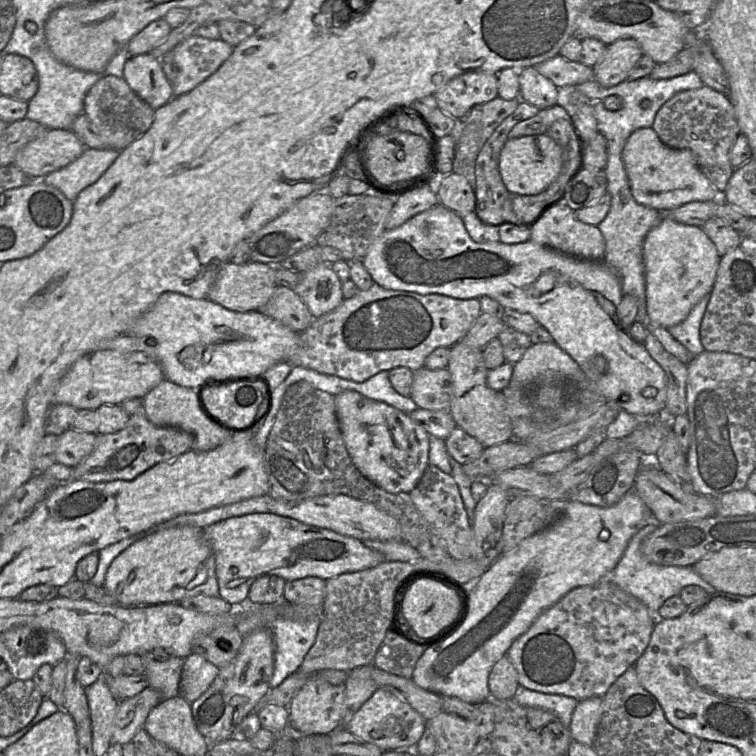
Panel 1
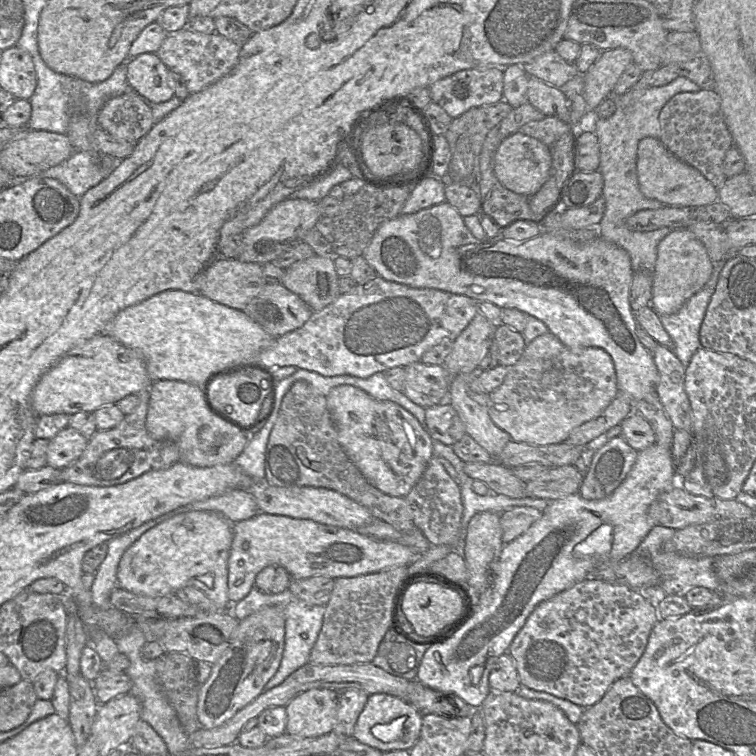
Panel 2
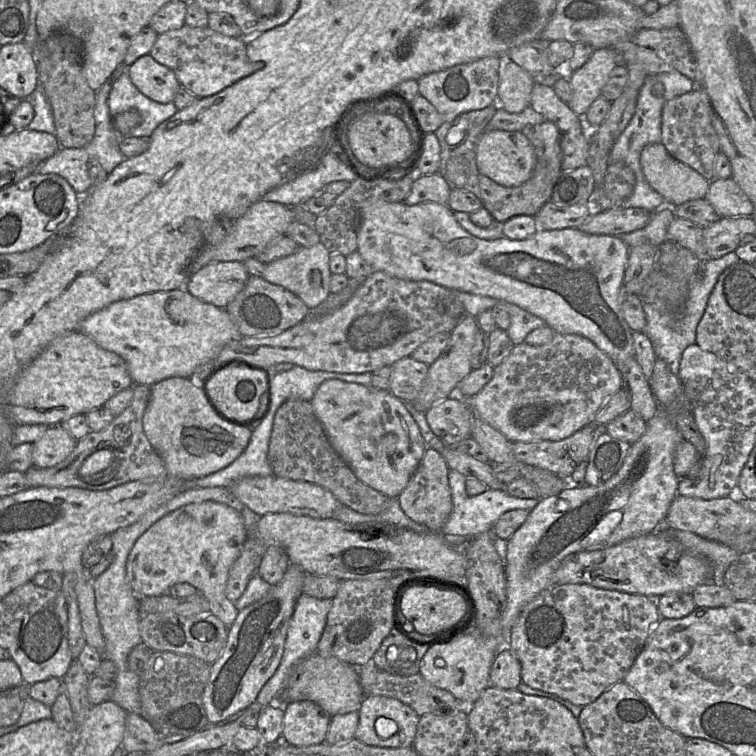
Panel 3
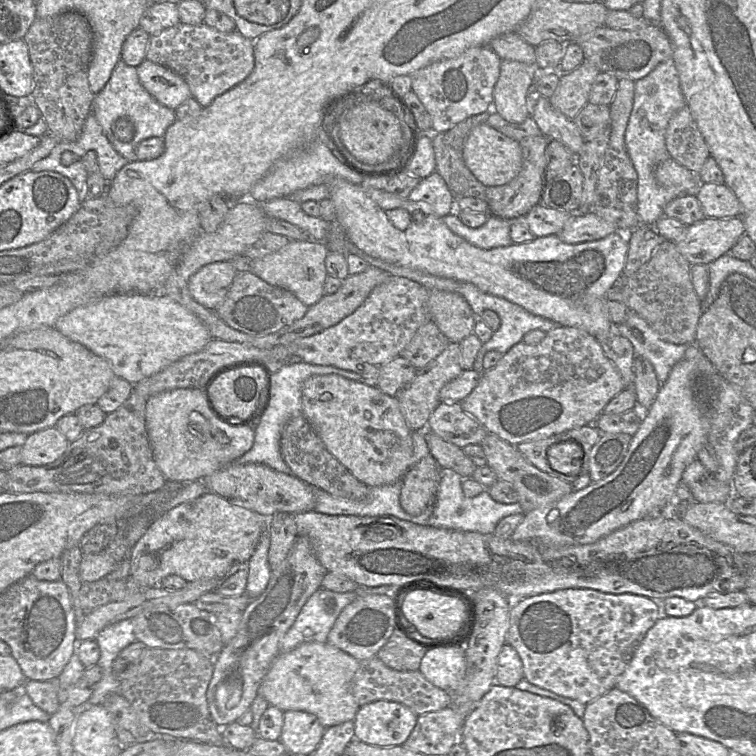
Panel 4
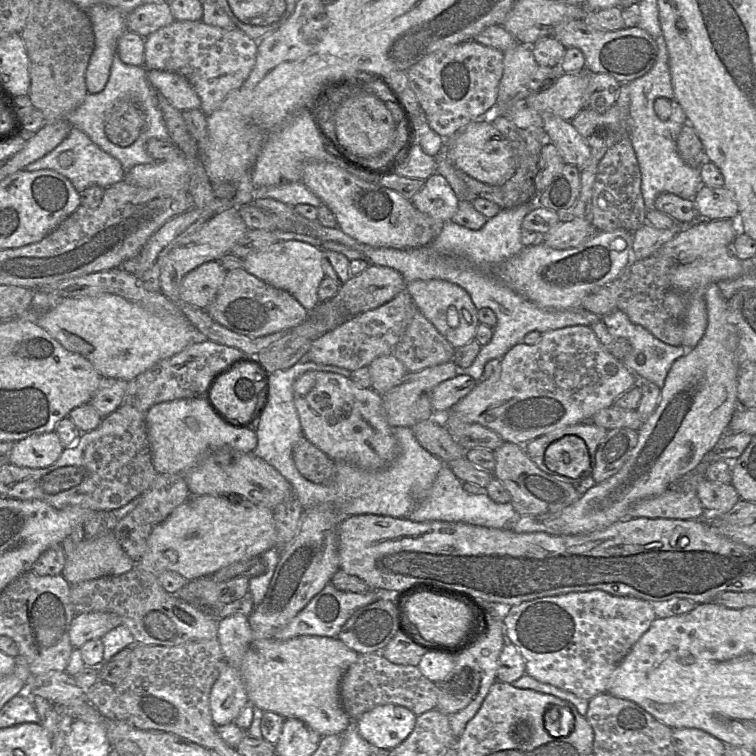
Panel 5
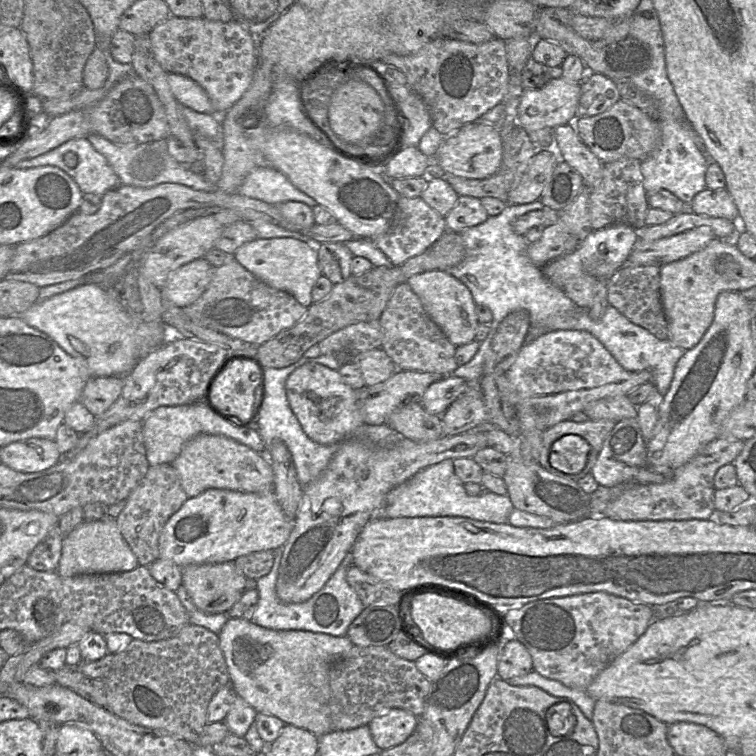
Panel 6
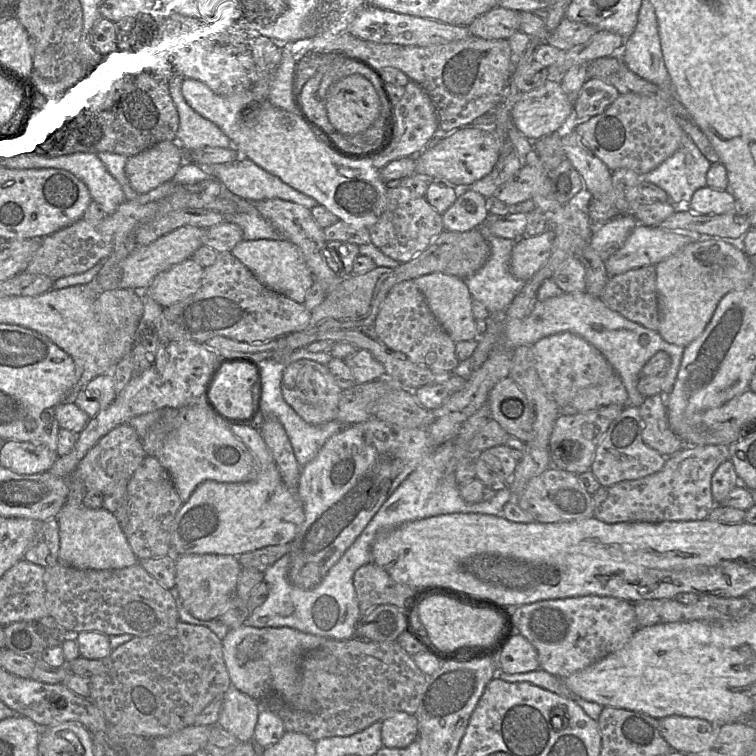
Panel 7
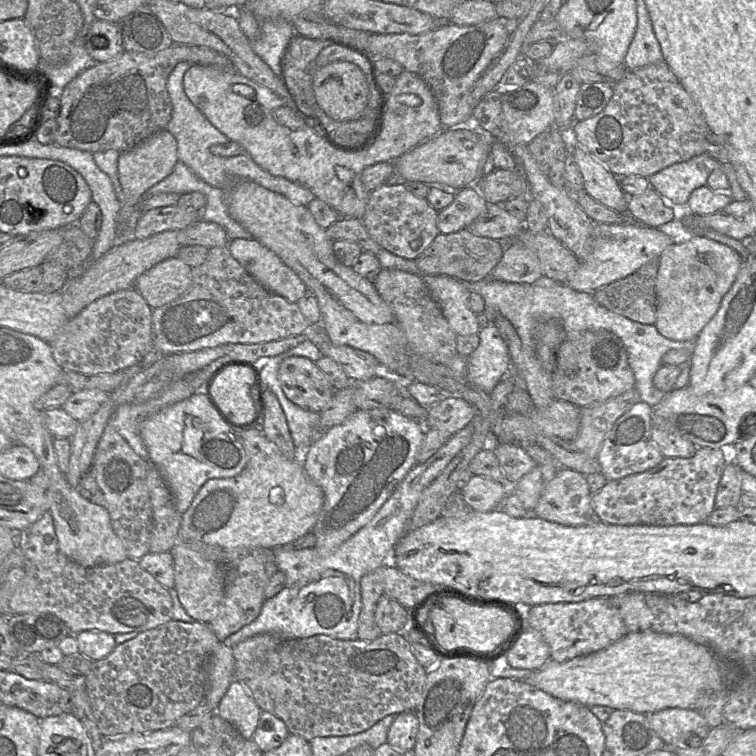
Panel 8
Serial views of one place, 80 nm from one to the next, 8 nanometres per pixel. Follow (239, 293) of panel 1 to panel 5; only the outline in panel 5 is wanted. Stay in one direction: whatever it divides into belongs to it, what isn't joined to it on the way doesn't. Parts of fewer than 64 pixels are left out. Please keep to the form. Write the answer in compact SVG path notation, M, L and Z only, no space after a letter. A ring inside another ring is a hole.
M208 261L188 272L180 285L180 297L206 309L217 296L227 271L219 261Z

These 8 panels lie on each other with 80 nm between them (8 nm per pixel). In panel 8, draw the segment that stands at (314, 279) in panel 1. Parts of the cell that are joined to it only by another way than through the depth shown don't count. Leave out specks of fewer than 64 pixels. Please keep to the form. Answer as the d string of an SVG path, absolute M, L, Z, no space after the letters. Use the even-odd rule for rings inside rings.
M235 239L228 244L232 257L264 288L289 302L297 302L306 286L278 255L254 239Z

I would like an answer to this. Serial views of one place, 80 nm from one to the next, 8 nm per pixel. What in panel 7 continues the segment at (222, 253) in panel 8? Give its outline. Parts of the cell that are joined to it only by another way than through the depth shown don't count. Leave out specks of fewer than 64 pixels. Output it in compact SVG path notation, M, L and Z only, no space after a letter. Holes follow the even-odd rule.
M231 251L218 252L211 266L205 267L199 289L187 299L163 308L159 325L161 342L192 340L206 343L215 336L224 336L247 343L264 343L293 332L304 330L310 321L310 311L302 304L263 285Z

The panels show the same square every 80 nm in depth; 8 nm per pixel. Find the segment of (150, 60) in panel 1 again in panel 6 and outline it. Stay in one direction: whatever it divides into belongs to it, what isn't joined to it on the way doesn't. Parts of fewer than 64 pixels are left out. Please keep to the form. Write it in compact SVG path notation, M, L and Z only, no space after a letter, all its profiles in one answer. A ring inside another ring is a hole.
M168 73L167 80L178 103L200 113L216 115L209 96L197 82L178 73Z

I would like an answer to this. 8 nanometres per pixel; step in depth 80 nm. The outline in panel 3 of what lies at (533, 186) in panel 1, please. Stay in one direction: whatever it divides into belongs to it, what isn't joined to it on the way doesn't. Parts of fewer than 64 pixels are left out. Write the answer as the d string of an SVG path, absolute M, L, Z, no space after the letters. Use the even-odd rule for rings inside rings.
M485 131L476 147L476 164L480 174L497 184L504 187L517 187L531 177L536 156L532 144L521 131Z

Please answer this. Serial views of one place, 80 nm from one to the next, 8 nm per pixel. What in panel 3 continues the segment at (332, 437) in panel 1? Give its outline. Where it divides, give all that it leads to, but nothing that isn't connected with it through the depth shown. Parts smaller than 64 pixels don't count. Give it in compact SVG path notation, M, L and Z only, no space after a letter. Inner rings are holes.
M290 399L278 408L267 460L273 476L319 485L330 491L339 502L362 514L378 514L388 506L389 498L360 481L332 448L310 401Z

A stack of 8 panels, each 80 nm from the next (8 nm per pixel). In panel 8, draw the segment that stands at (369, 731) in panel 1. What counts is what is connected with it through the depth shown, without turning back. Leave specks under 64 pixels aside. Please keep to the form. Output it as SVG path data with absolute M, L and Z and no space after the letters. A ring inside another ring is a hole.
M413 711L395 716L387 732L387 743L402 754L410 754L418 734L418 719Z

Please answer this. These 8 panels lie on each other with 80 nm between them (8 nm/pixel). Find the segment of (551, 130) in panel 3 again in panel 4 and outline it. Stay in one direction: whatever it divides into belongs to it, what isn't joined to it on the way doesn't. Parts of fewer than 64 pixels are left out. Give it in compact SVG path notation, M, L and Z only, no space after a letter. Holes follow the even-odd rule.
M495 112L488 117L485 123L518 141L522 151L522 166L512 181L502 186L486 186L489 213L503 219L524 218L541 201L547 164L545 152L549 140L543 135L532 116L528 116L522 123L514 123L505 120L499 113Z

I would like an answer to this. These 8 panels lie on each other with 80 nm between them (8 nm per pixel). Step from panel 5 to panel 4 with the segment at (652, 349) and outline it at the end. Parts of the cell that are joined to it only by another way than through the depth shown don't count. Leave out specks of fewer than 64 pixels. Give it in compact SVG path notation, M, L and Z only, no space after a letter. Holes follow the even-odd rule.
M629 311L623 323L614 324L611 333L618 333L632 344L634 355L647 359L653 366L657 379L662 385L672 367L684 358L690 343L674 344L660 338L648 323Z

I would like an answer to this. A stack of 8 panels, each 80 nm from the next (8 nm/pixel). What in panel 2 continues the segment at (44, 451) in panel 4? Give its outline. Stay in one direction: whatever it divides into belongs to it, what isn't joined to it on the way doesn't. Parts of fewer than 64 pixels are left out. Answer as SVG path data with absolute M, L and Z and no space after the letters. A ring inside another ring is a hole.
M66 427L49 440L47 465L62 469L77 460L85 450L88 438L77 430Z

